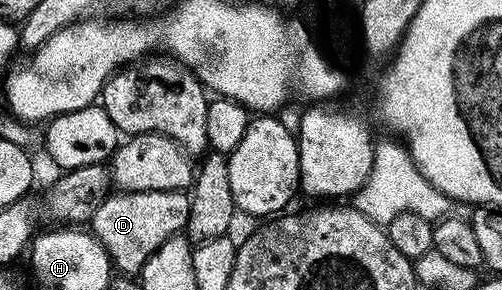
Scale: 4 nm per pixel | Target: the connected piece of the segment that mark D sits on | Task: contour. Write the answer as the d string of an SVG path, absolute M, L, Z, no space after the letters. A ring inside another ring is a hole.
M185 191L118 192L103 200L94 212L89 227L106 247L110 263L119 273L138 274L146 259L170 236L177 236L189 222L190 199Z

